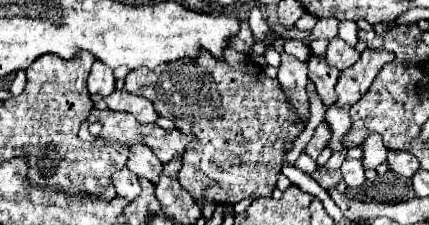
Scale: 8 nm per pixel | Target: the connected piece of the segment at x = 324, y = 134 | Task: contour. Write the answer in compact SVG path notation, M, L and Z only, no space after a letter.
M320 123L318 125L318 131L314 133L314 137L310 139L310 143L308 143L308 147L306 147L306 155L310 155L314 161L316 161L316 157L320 155L320 151L328 145L328 141L330 141L330 135L332 135L332 131L330 131L330 127L326 125L326 123Z

